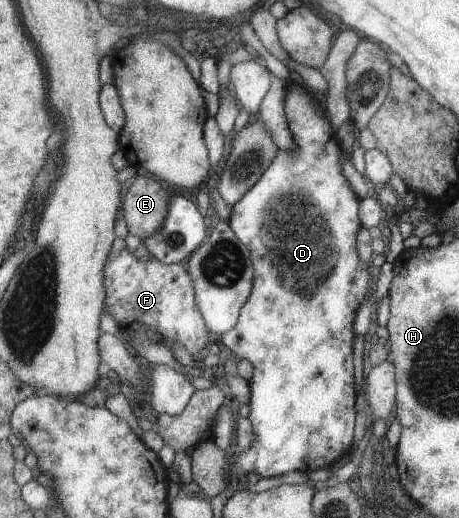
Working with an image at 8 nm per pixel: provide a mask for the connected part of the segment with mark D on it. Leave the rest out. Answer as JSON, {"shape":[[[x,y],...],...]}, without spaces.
{"shape":[[[292,76],[286,81],[286,94],[284,94],[284,117],[286,118],[286,126],[292,134],[292,150],[284,152],[278,149],[278,154],[274,156],[272,164],[266,168],[266,171],[261,174],[261,179],[253,185],[253,188],[250,188],[249,191],[242,196],[241,200],[236,202],[230,210],[230,228],[234,228],[234,232],[238,232],[238,240],[242,240],[246,244],[246,248],[250,248],[250,252],[254,252],[254,266],[253,266],[253,293],[249,296],[249,299],[246,300],[245,305],[241,308],[240,318],[237,320],[237,324],[227,331],[224,335],[220,335],[218,338],[221,340],[221,344],[230,350],[231,353],[234,353],[237,359],[248,360],[252,366],[252,376],[250,380],[247,381],[248,388],[250,389],[250,398],[248,398],[248,407],[250,411],[248,412],[247,420],[250,422],[250,430],[252,430],[252,440],[250,440],[250,446],[248,450],[242,450],[242,452],[236,452],[236,454],[231,454],[234,456],[234,478],[240,478],[240,476],[246,475],[250,472],[256,472],[262,478],[270,478],[272,476],[284,475],[286,472],[290,471],[300,471],[303,474],[309,472],[310,470],[316,470],[316,468],[325,468],[330,467],[340,456],[346,455],[346,452],[349,452],[350,444],[352,444],[352,426],[354,426],[354,384],[352,384],[352,322],[354,322],[354,312],[361,306],[363,303],[362,298],[368,290],[368,270],[366,270],[366,263],[360,262],[358,260],[358,254],[356,254],[356,232],[360,228],[360,222],[358,222],[358,202],[354,198],[354,192],[350,188],[350,184],[346,182],[346,178],[342,176],[342,168],[340,168],[340,148],[336,144],[336,136],[332,134],[332,128],[330,128],[329,120],[326,120],[324,116],[324,111],[316,102],[312,102],[312,96],[306,94],[305,88],[301,81],[299,81],[295,76]]]}

